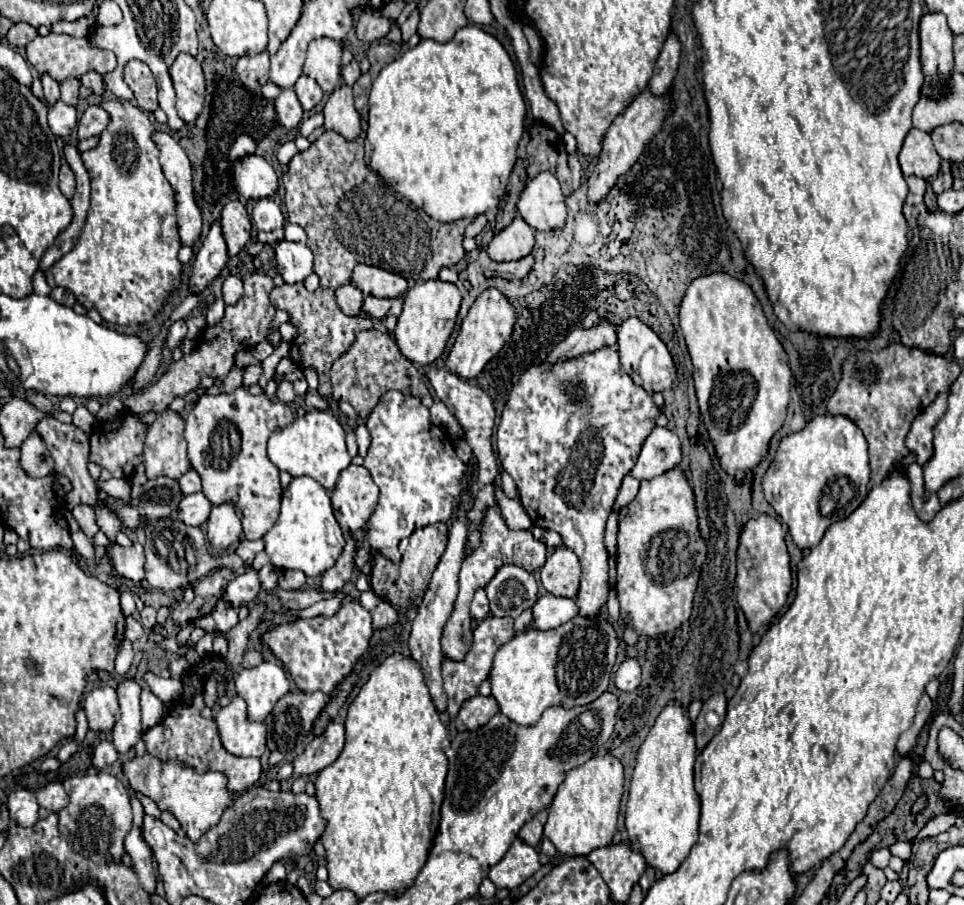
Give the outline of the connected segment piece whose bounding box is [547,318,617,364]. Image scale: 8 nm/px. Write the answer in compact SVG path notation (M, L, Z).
M599 318L599 322L591 328L577 328L571 330L565 340L553 348L547 362L555 364L557 360L577 358L585 352L595 352L603 346L615 346L617 344L617 328L607 318Z

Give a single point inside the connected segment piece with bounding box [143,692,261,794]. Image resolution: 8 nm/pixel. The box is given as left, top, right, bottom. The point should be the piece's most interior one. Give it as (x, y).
(184, 734)

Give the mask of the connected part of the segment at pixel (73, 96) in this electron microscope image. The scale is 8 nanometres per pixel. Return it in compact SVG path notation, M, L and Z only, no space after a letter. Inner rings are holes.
M69 78L61 84L61 100L69 106L77 106L77 96L79 96L79 80L77 78Z

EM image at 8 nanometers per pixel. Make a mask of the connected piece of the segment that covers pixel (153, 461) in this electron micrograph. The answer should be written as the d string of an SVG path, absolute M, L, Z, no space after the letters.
M167 408L165 412L157 414L155 422L147 428L143 450L147 478L167 476L177 480L191 468L191 462L187 458L187 444L183 438L183 426L183 418Z

